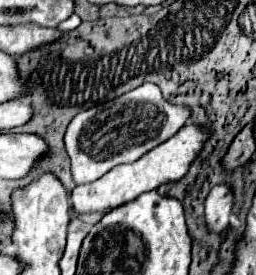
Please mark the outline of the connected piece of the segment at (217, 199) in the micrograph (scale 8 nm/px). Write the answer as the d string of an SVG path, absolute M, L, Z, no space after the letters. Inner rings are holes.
M217 185L209 191L205 199L205 225L211 233L221 233L229 225L229 213L233 205L233 195L227 185Z

